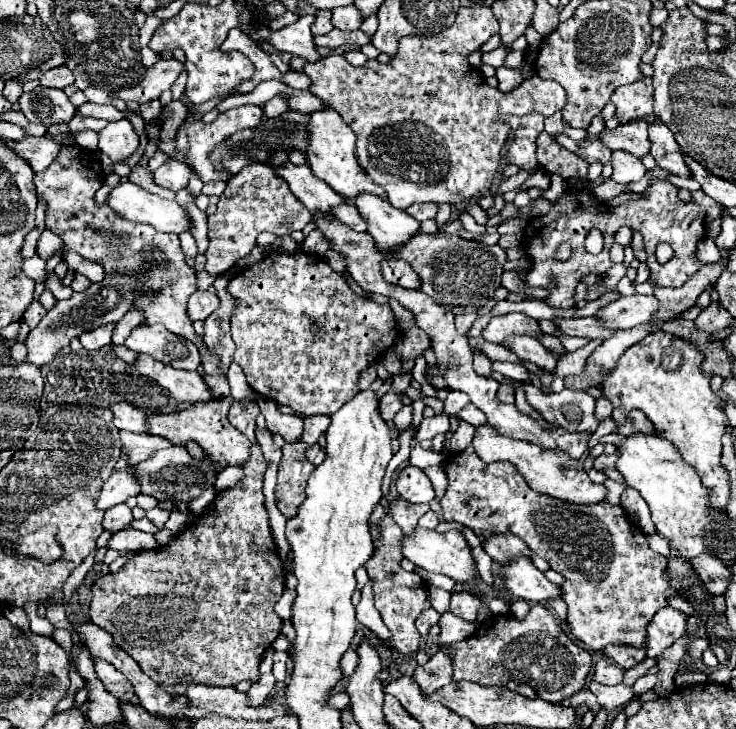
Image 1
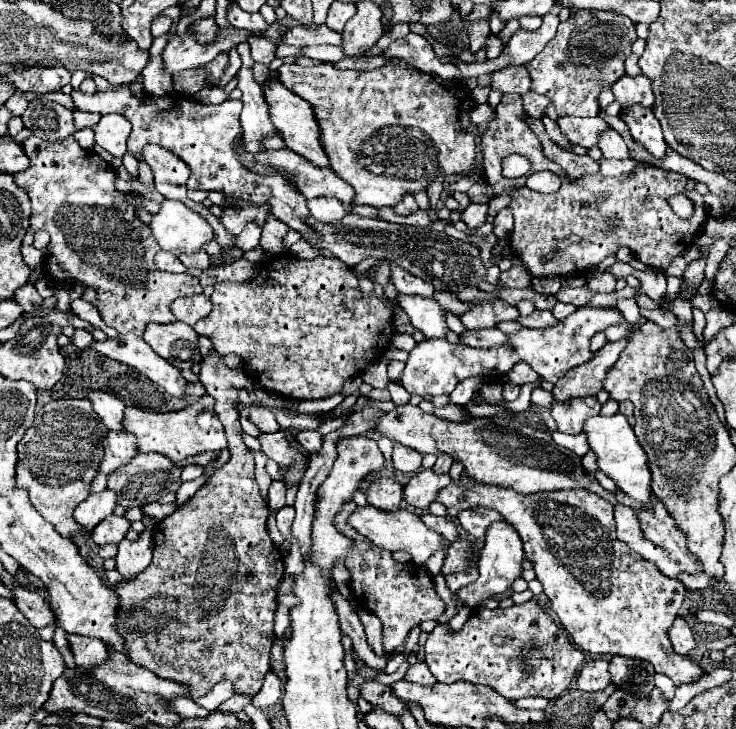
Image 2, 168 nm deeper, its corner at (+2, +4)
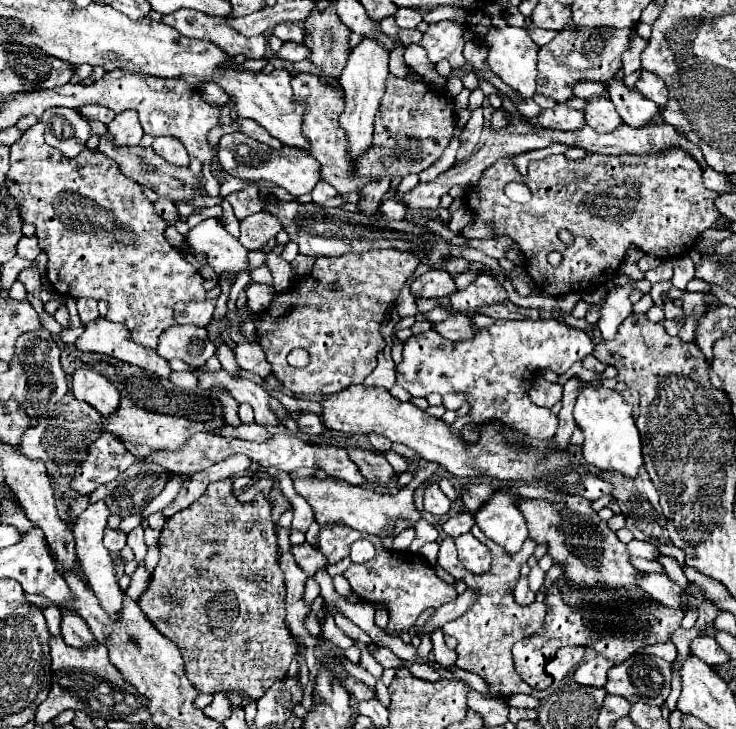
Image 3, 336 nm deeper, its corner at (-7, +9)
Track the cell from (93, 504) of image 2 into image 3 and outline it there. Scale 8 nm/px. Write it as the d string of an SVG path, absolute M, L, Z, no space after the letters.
M105 502L91 504L77 518L77 524L73 528L73 534L75 534L75 540L77 540L79 564L85 570L85 576L87 576L87 582L89 582L91 590L99 598L99 604L109 614L109 618L119 620L119 614L123 610L123 590L119 588L119 582L117 582L117 576L115 576L115 564L113 564L111 556L109 556L109 550L103 546L103 530L107 526L107 518L109 518L109 510L107 510Z

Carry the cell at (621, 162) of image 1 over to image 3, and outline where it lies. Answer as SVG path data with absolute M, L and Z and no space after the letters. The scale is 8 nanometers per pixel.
M593 96L587 100L587 106L583 108L585 122L597 130L597 132L611 132L621 124L621 116L617 114L613 102L605 96Z

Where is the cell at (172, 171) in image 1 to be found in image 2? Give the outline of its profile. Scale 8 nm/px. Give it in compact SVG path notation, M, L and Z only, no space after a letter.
M148 145L142 153L142 159L152 167L154 187L158 193L162 193L166 199L178 199L184 203L188 201L186 179L190 171L182 159L176 159L176 155L156 145Z

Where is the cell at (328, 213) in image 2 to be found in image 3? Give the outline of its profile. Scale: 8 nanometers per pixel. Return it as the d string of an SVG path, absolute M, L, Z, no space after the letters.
M317 182L317 186L313 188L311 196L313 196L313 202L321 202L321 200L327 200L327 198L333 198L337 194L337 190L333 190L333 186L329 186L327 182Z

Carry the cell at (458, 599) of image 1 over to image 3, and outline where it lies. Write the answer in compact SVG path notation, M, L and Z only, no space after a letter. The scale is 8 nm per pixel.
M437 630L431 634L431 642L433 642L433 656L435 656L435 662L441 664L441 666L453 666L455 664L455 652L449 650L443 642L443 632Z

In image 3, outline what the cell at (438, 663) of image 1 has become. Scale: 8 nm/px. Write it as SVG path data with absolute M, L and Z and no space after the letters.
M411 664L409 672L421 680L427 680L427 682L435 682L439 680L439 674L433 666L427 666L427 664Z

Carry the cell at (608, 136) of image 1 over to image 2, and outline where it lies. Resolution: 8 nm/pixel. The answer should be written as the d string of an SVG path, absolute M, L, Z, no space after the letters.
M560 117L556 121L562 129L562 133L566 133L566 137L574 143L574 145L582 145L582 147L594 147L598 145L600 139L600 131L604 131L604 127L610 127L602 117Z

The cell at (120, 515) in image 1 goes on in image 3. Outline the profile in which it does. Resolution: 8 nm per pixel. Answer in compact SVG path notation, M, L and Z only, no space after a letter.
M105 528L105 538L103 538L103 544L109 552L121 552L121 548L125 546L125 540L127 536L119 530L111 530L111 528Z

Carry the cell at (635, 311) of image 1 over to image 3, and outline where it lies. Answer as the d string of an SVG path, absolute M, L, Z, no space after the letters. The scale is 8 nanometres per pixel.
M495 320L493 326L481 328L473 338L459 342L445 340L435 330L413 334L403 342L403 360L395 366L395 372L397 384L411 396L425 398L433 392L463 392L471 404L471 420L461 430L463 440L469 444L477 442L477 428L491 420L501 420L505 426L531 438L549 440L557 430L557 416L550 409L533 404L528 395L531 385L523 385L523 382L529 382L537 368L565 374L575 362L589 356L593 348L593 340L585 336L583 330L557 320Z

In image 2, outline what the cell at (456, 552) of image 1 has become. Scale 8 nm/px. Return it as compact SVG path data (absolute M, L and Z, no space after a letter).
M368 505L368 507L358 507L358 509L350 515L348 523L350 523L352 527L356 527L356 531L358 531L360 535L368 537L368 539L370 539L374 545L378 545L378 547L384 547L384 549L388 549L388 551L408 551L408 553L412 555L412 561L418 563L418 565L422 565L432 553L444 551L444 545L446 545L444 535L440 535L440 533L428 529L428 527L420 521L420 517L418 517L416 513L410 513L408 509L398 509L396 513L386 513L386 511L380 511L380 509L376 509L376 507L372 507L372 505Z

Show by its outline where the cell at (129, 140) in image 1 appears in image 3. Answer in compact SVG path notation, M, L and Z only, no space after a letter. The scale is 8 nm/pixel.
M125 110L117 114L113 122L107 124L107 130L113 136L115 144L119 146L137 146L143 138L143 128L133 110Z

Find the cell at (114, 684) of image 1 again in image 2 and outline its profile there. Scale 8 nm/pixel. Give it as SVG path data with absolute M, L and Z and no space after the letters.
M66 635L76 659L76 665L80 667L96 667L96 663L102 663L102 659L108 659L108 651L100 639L88 639L82 635Z

